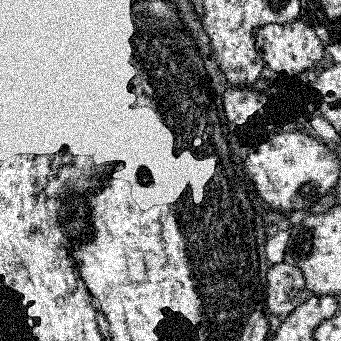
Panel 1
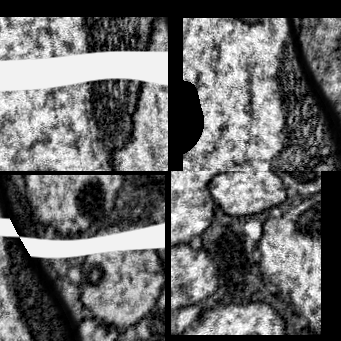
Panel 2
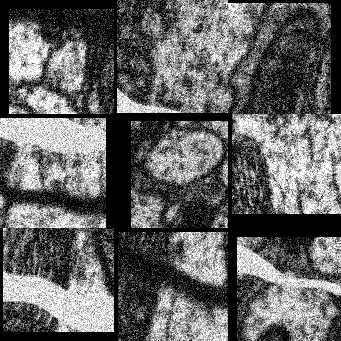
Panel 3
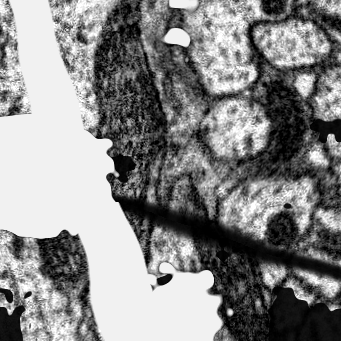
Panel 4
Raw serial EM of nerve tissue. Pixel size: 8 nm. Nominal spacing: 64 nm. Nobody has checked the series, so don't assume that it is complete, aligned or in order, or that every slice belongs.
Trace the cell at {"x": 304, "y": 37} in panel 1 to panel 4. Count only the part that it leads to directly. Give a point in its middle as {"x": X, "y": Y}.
{"x": 296, "y": 44}

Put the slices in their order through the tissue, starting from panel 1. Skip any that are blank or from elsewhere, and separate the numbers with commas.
1, 3, 2, 4

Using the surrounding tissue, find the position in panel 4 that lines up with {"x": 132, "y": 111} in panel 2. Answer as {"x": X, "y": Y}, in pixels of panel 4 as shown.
{"x": 142, "y": 229}

